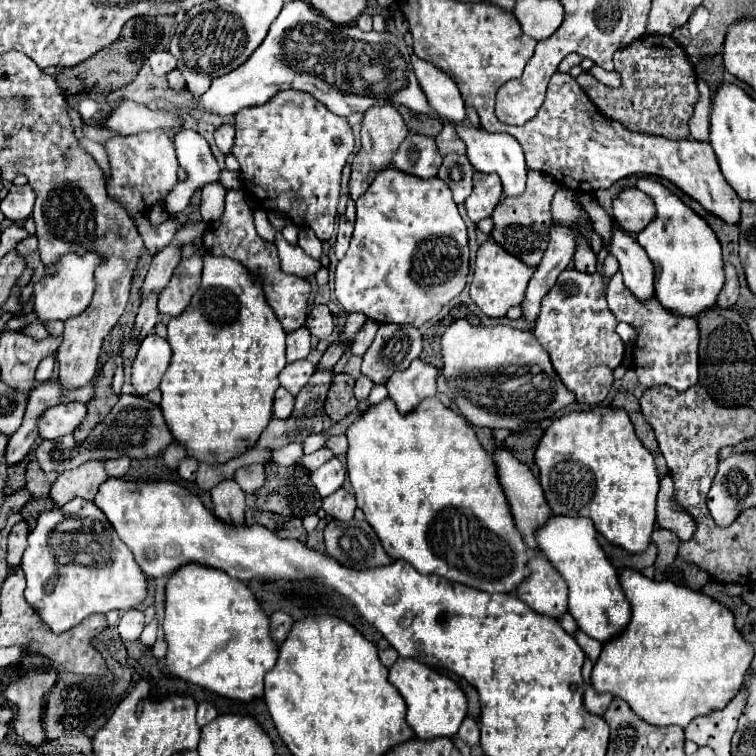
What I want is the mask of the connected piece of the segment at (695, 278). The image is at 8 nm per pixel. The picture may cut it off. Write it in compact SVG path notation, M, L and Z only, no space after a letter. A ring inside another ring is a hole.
M641 179L637 189L647 193L657 209L655 219L637 235L637 243L645 249L655 269L655 295L665 309L679 315L699 315L715 305L715 299L723 287L723 259L721 243L709 223L687 207L665 185Z

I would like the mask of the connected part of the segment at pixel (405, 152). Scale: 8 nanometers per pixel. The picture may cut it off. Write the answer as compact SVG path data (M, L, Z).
M409 133L401 143L391 167L397 167L421 179L429 179L437 175L441 163L443 163L443 155L437 151L433 137Z

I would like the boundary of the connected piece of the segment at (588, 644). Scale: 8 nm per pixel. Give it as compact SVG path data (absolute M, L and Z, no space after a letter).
M577 629L575 633L573 633L573 637L575 637L575 641L579 643L579 647L591 657L591 661L595 661L597 657L599 657L599 651L601 651L601 643L597 641L597 639L593 639L593 637L589 637L589 635L585 635L581 629Z

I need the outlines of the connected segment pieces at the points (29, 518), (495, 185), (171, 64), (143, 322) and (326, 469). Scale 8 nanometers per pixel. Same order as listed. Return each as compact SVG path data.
M31 499L31 501L21 509L21 517L23 517L23 521L29 525L29 531L35 527L37 517L39 517L43 511L51 511L51 509L53 509L53 503L49 503L47 499Z
M475 171L473 193L465 201L467 217L473 223L479 223L481 219L491 217L495 205L499 203L499 197L501 197L501 179L497 179L497 175Z
M157 51L149 57L149 65L155 75L167 75L169 71L173 71L177 67L177 61L173 59L173 55L169 51Z
M149 295L139 307L139 313L135 317L135 323L133 323L131 331L135 331L135 337L145 337L145 335L149 335L153 331L153 327L157 325L157 319L159 319L157 297Z
M333 457L333 459L329 459L327 463L323 463L319 469L315 469L311 473L311 481L317 487L319 495L327 497L327 495L335 493L343 485L345 467L343 467L343 463L337 457Z

